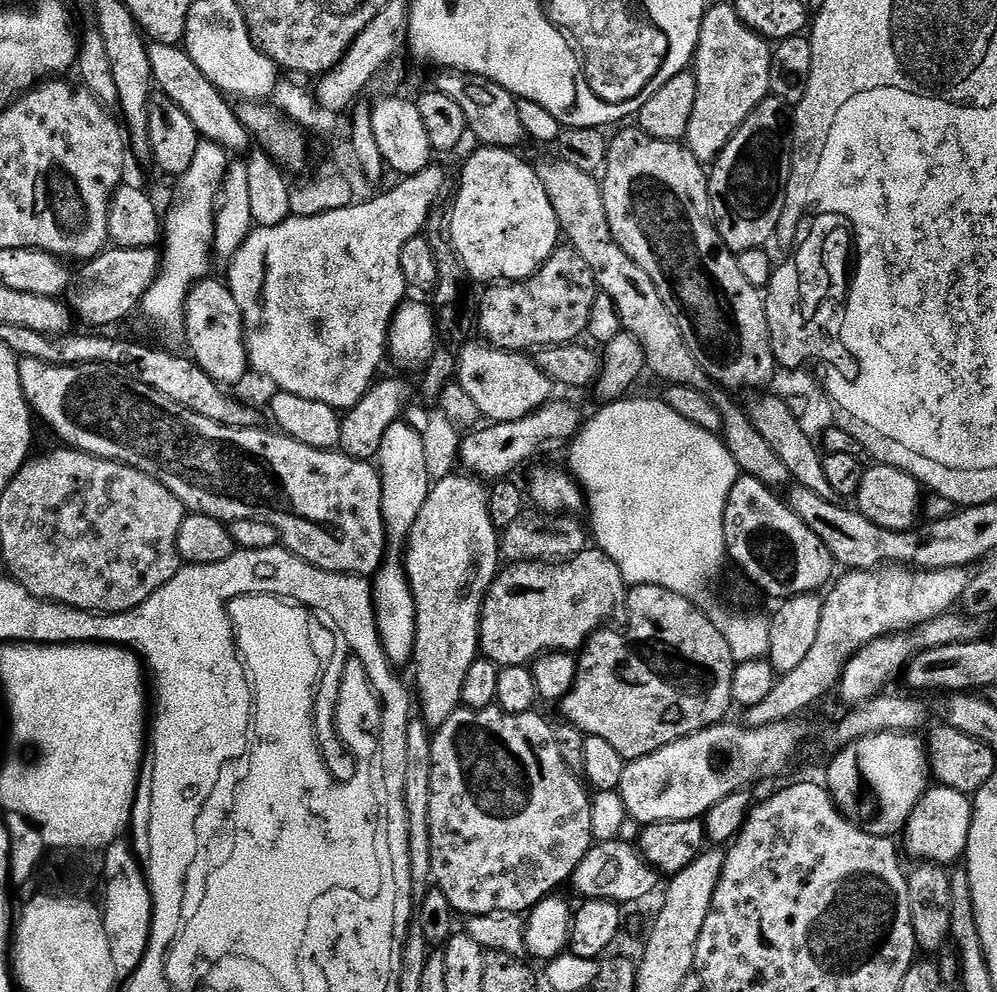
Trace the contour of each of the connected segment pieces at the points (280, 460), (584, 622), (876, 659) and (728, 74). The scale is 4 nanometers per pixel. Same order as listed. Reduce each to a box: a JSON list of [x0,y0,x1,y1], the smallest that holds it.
[[20,358,386,578],[480,546,626,668],[838,610,981,706],[684,3,770,162]]

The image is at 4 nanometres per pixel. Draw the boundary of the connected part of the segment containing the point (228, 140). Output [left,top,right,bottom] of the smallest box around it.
[148,42,251,154]

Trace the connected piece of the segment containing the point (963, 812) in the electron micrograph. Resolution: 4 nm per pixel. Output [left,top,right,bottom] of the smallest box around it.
[902,786,973,866]

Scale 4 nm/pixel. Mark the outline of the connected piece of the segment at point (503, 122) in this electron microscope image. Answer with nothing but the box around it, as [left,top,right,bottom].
[434,70,525,150]

